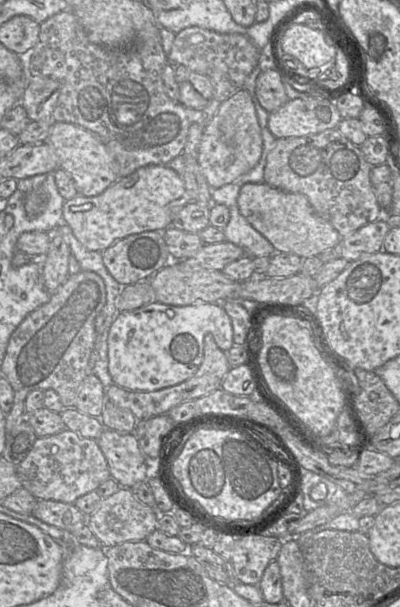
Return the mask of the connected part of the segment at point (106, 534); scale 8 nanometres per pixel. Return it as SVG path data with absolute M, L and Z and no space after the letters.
M119 488L116 493L103 499L97 510L87 516L91 531L101 542L102 548L110 548L127 541L143 541L157 529L159 513L156 508L139 501L129 488Z

